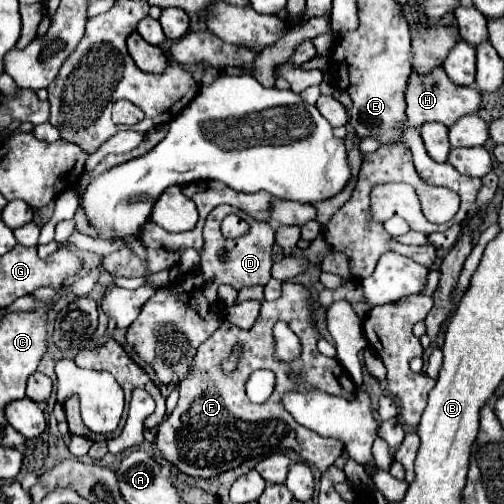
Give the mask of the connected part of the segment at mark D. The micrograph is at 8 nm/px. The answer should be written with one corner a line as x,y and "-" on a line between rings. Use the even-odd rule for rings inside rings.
219,205
209,213
203,237
205,247
201,253
201,269
185,275
175,285
175,293
173,285
169,289
159,289
127,329
129,345
133,345
133,349
155,369
159,381
167,385
177,385
183,375
187,375
195,349
219,327
221,317
215,313
217,287
229,283
235,289
243,289
249,285
265,285
271,279
271,245
275,243
275,233
269,223
259,223
231,205
-
231,213
249,223
249,231
237,239
225,239
219,229
221,221
-
219,249
227,249
227,257
219,257

